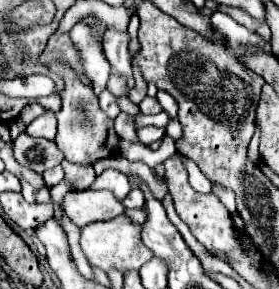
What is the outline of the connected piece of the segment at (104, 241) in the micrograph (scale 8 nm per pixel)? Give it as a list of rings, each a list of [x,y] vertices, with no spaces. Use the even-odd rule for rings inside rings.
[[[119,215],[111,221],[91,223],[91,225],[83,227],[81,229],[81,249],[87,257],[87,261],[93,267],[99,267],[103,271],[109,271],[111,267],[117,267],[121,271],[141,269],[141,265],[145,265],[153,257],[153,251],[147,249],[141,241],[141,225],[131,223],[131,219],[127,215]]]

